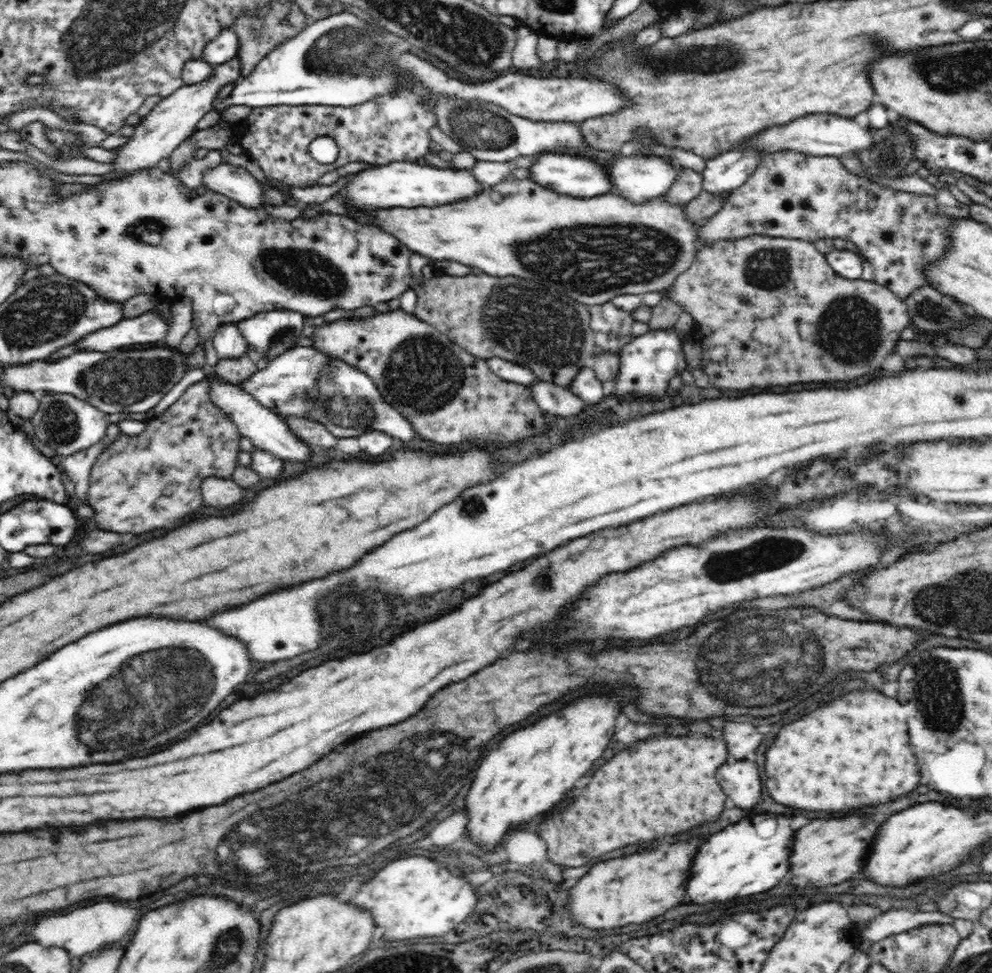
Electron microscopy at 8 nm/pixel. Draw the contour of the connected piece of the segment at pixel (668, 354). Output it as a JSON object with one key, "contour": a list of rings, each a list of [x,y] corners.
{"contour":[[[649,330],[634,337],[618,352],[620,370],[615,380],[615,391],[618,398],[661,398],[667,391],[670,378],[678,376],[686,368],[686,359],[682,348],[683,338],[676,331]]]}

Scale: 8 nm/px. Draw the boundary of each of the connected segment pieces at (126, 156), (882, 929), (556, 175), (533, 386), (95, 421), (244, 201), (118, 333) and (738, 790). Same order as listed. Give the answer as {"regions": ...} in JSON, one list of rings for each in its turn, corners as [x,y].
{"regions":[[[[235,56],[229,61],[223,62],[214,68],[214,72],[202,82],[193,85],[182,85],[175,93],[162,98],[152,107],[146,117],[142,117],[135,126],[135,132],[128,138],[124,146],[116,148],[116,160],[110,162],[114,171],[110,176],[116,174],[131,175],[142,170],[157,167],[163,158],[169,158],[170,154],[180,146],[190,135],[197,130],[196,123],[213,108],[214,99],[219,90],[228,83],[233,86],[240,80],[240,59]]],[[[892,908],[891,911],[881,913],[869,922],[866,928],[859,931],[861,944],[858,950],[866,953],[873,942],[878,942],[887,936],[900,934],[924,924],[953,924],[955,918],[942,911],[936,912],[908,912]]],[[[565,153],[543,154],[530,166],[530,180],[542,187],[550,188],[560,194],[568,194],[574,198],[592,198],[592,196],[602,196],[606,192],[614,190],[612,181],[606,178],[608,173],[598,162],[586,161],[586,159],[574,157]]],[[[536,380],[526,386],[538,407],[549,415],[572,418],[584,410],[584,400],[570,389],[552,382]]],[[[43,393],[39,397],[39,408],[30,421],[34,425],[35,436],[58,455],[70,456],[80,450],[86,450],[105,437],[109,425],[108,415],[89,402],[71,394]]],[[[220,164],[204,174],[204,186],[242,204],[245,208],[264,208],[263,187],[240,166]]],[[[153,308],[140,316],[124,318],[114,326],[87,334],[76,342],[77,351],[108,352],[130,345],[162,343],[168,328],[168,321]]],[[[734,762],[718,768],[718,782],[738,808],[752,808],[762,800],[760,770],[754,762]]]]}

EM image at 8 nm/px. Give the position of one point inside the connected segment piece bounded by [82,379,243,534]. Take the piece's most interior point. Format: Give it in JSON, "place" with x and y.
{"place":[150,480]}

